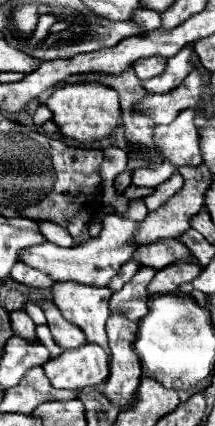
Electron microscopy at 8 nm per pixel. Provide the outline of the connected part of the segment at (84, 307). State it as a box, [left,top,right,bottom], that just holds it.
[50,282,112,352]

